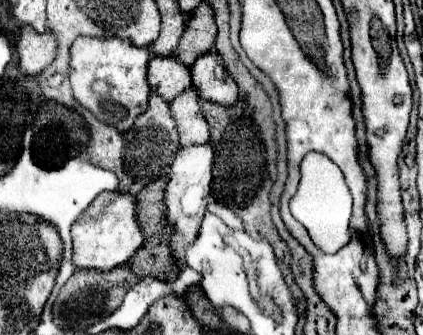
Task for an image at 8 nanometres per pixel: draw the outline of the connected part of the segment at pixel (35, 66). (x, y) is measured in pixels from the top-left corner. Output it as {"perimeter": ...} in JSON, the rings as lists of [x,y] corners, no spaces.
{"perimeter":[[[22,27],[22,35],[16,45],[22,71],[28,75],[38,75],[54,61],[56,47],[56,37],[50,31],[36,33],[32,27]]]}

